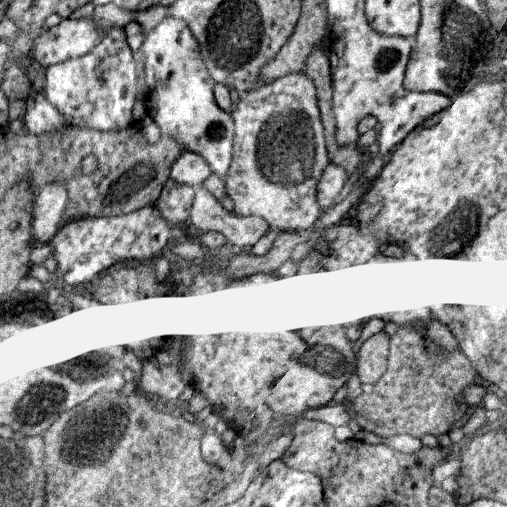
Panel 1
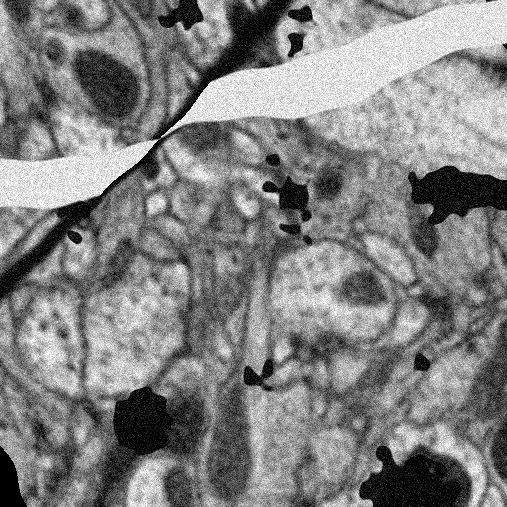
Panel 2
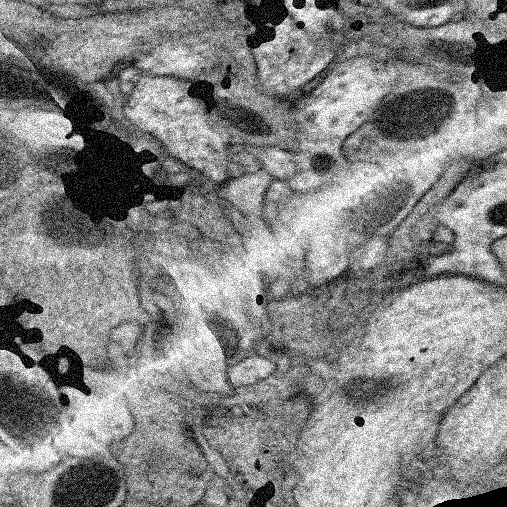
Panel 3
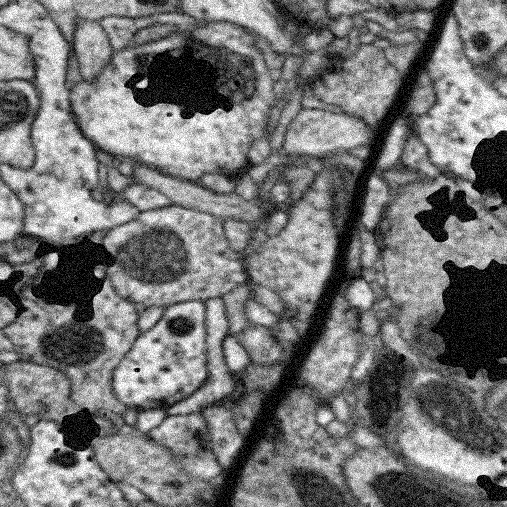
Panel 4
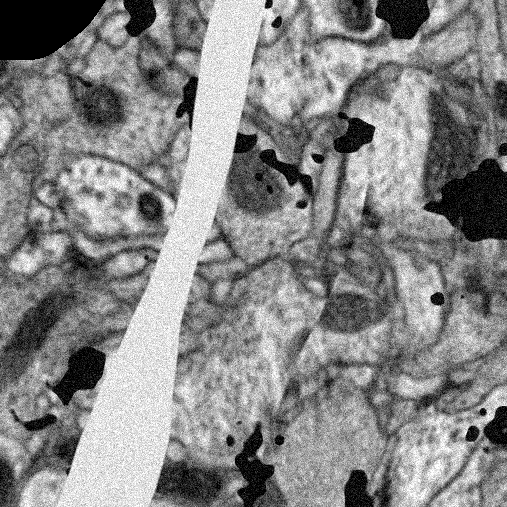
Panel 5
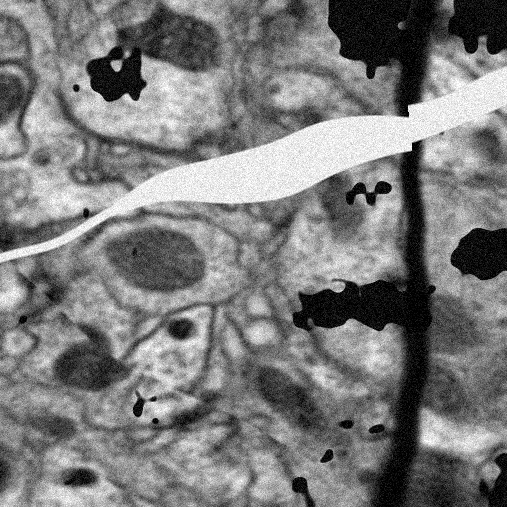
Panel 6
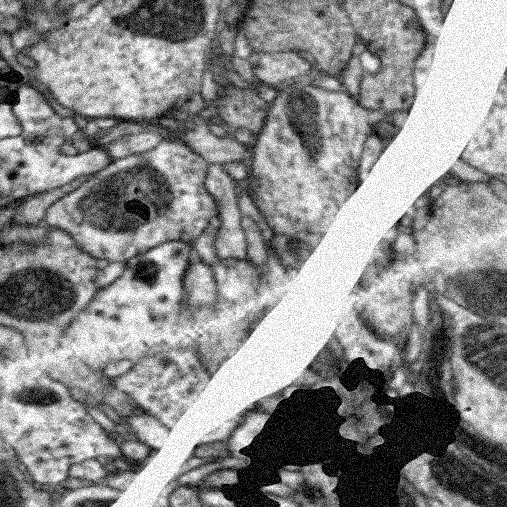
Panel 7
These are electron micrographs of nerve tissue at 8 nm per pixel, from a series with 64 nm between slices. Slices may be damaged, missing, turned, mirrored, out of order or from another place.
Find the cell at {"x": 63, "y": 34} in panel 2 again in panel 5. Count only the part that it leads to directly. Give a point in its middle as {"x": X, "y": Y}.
{"x": 117, "y": 119}

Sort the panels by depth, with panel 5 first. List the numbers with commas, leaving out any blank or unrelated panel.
5, 4, 6, 7, 1, 3, 2

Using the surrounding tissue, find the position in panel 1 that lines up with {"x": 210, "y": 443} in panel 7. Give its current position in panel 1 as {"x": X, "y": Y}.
{"x": 48, "y": 83}

